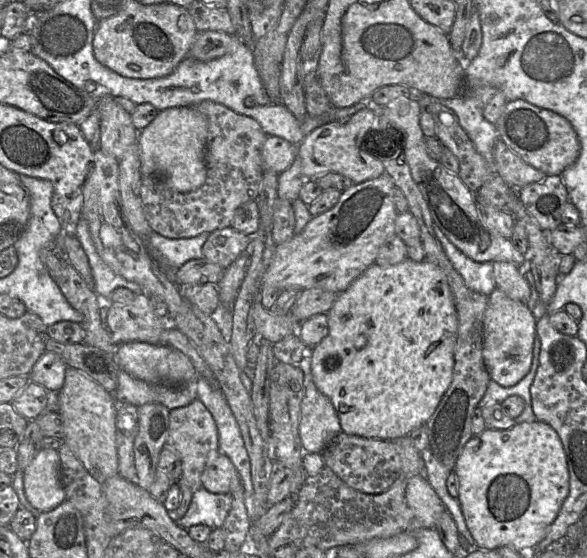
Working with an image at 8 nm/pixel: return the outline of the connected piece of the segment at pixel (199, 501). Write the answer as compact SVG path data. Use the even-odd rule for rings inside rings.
M202 487L194 492L186 514L177 523L186 530L199 524L220 529L231 505L231 494L214 494Z

